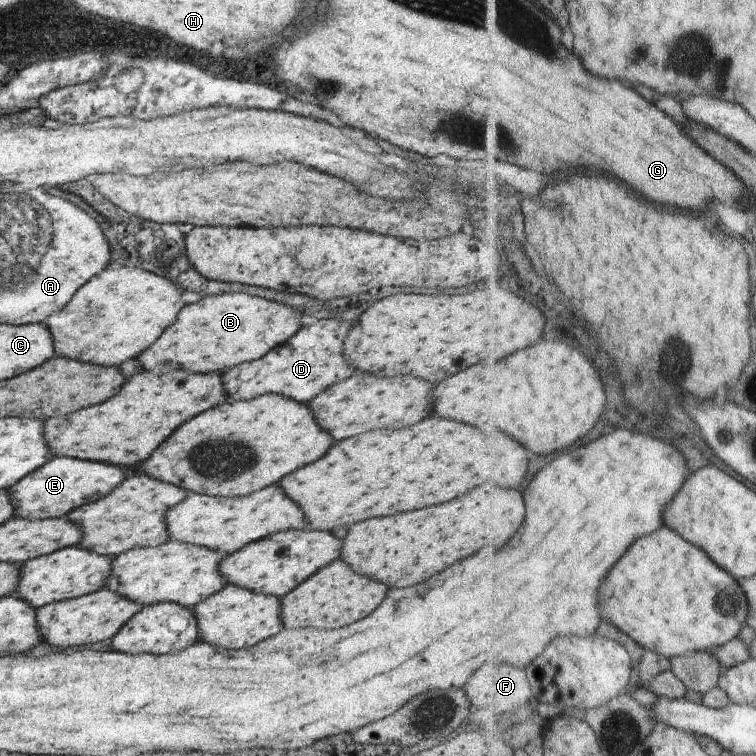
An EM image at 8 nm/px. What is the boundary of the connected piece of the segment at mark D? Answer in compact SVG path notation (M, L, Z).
M338 318L318 319L316 324L300 328L286 344L273 348L263 357L244 362L221 373L224 392L230 400L252 400L262 395L280 395L308 403L324 389L352 376L352 366L344 358L344 340L352 326Z

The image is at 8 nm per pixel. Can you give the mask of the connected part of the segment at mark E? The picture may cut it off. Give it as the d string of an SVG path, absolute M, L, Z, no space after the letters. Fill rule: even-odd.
M52 458L7 489L14 517L42 520L64 517L90 499L106 496L124 480L119 466L75 458Z

